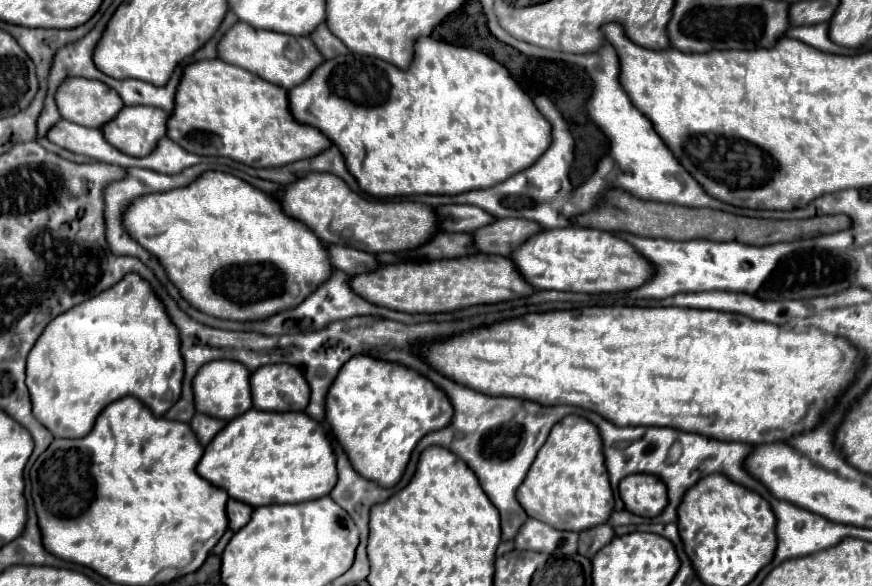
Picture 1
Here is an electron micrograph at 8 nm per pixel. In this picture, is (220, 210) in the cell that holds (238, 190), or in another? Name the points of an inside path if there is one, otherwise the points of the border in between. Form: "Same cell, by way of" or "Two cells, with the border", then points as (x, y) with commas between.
Same cell, by way of (229, 198)

